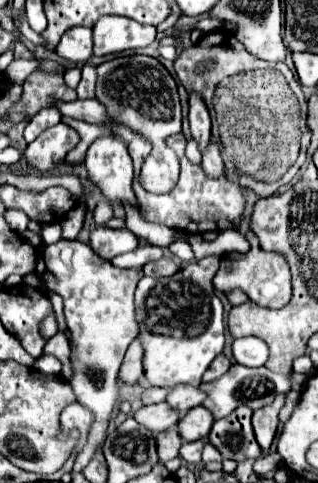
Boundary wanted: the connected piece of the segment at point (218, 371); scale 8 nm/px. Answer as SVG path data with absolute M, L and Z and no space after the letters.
M219 354L219 356L211 362L209 370L203 374L203 382L213 382L215 378L223 376L229 368L231 368L231 360L229 360L225 354Z

